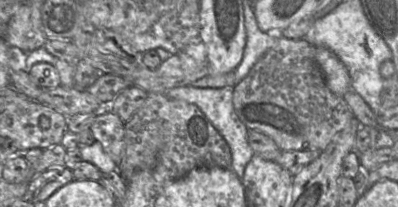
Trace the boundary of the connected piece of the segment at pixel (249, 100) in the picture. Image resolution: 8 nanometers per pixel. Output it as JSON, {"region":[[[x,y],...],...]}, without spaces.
{"region":[[[279,37],[277,43],[256,62],[247,76],[235,85],[233,94],[233,106],[238,118],[248,130],[256,130],[269,136],[274,140],[274,142],[282,151],[305,149],[316,149],[324,151],[331,143],[333,138],[345,128],[351,119],[354,118],[354,115],[346,103],[344,97],[334,94],[327,86],[324,74],[316,59],[316,46],[308,42],[305,38],[290,39],[287,37]]]}

